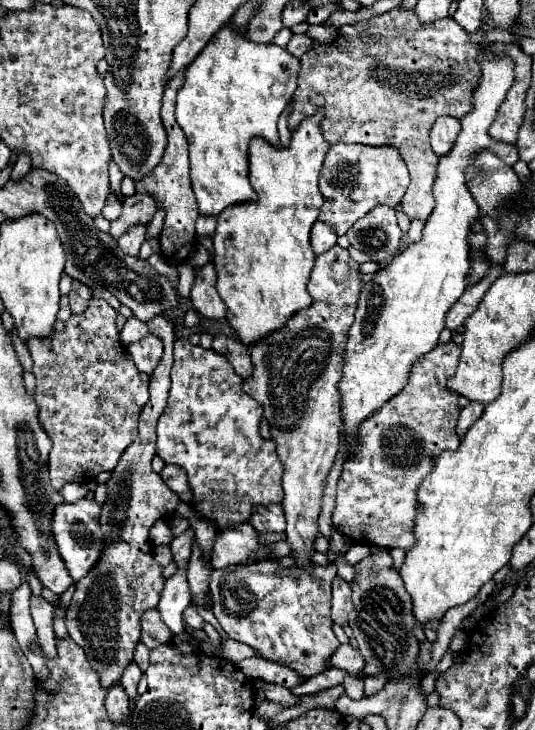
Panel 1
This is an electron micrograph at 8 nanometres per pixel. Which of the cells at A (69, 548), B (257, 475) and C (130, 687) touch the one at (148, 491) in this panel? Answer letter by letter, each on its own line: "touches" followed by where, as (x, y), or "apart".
A: touches (102, 544)
B: touches (167, 397)
C: touches (123, 671)

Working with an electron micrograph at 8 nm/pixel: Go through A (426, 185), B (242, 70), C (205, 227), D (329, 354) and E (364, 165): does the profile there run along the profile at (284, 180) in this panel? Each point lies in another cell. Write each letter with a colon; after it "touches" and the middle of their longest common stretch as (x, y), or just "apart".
A: touches (318, 125)
B: touches (248, 172)
C: touches (215, 227)
D: touches (299, 310)
E: touches (318, 184)

